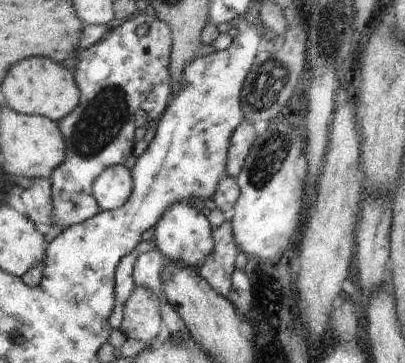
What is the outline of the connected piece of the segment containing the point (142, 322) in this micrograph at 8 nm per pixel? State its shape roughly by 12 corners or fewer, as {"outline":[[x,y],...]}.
{"outline":[[136,286],[123,335],[149,344],[161,332],[160,301]]}

